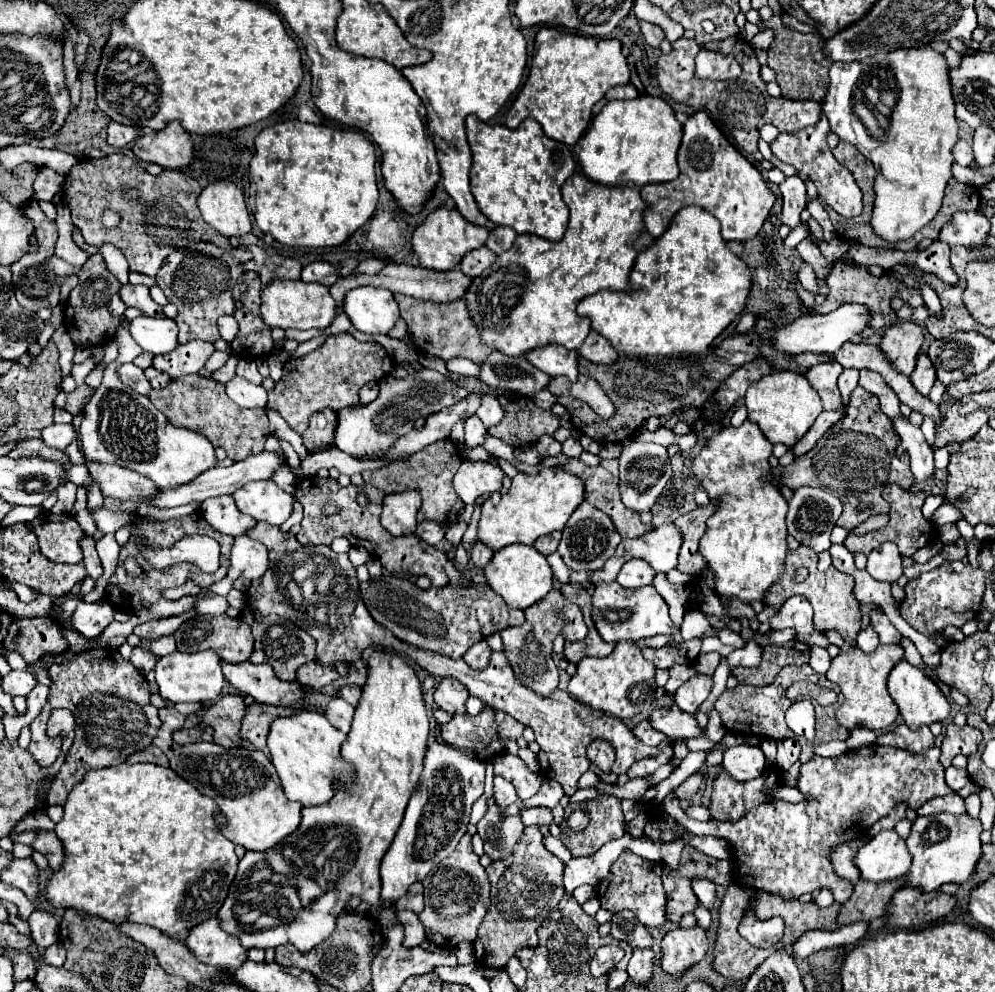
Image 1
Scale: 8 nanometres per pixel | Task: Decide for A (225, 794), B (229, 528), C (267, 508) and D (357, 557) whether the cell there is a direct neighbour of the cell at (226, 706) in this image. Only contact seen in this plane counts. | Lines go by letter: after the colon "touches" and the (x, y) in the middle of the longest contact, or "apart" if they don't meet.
A: touches (225, 746)
B: apart
C: apart
D: apart

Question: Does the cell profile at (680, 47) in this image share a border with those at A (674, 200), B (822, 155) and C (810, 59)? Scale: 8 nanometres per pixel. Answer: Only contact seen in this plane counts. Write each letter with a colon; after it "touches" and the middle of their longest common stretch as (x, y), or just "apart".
A: touches (707, 114)
B: touches (802, 127)
C: touches (801, 100)

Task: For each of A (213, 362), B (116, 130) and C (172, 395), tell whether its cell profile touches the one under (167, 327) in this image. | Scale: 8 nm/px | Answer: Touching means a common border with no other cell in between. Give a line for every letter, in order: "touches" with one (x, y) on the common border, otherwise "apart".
A: apart
B: apart
C: apart

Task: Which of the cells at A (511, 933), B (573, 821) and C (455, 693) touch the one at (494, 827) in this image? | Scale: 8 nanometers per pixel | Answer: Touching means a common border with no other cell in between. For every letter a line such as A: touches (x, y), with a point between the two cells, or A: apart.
A: touches (513, 848)
B: apart
C: apart

